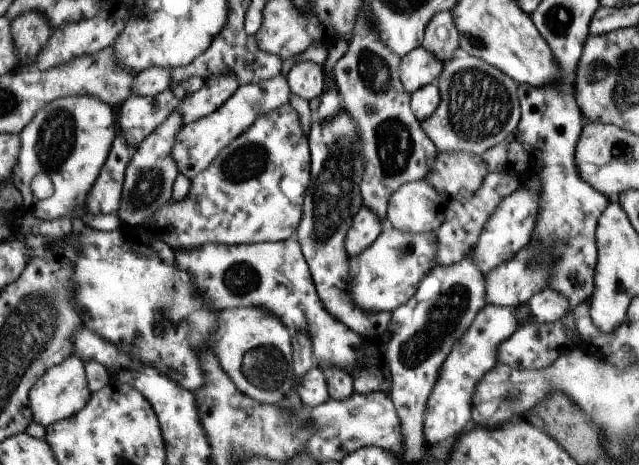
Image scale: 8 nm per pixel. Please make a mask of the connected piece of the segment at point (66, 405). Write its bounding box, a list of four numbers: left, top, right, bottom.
[27,354,90,427]

